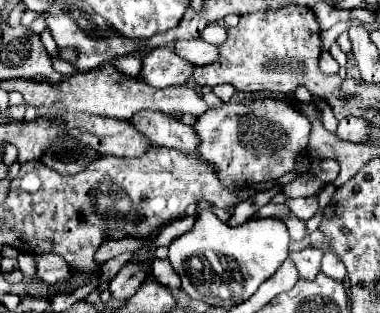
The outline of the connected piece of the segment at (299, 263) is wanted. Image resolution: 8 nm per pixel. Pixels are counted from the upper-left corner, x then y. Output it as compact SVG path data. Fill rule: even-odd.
M305 248L305 250L299 250L299 252L291 252L291 260L293 264L297 266L297 272L299 272L299 278L303 280L313 280L317 274L319 274L319 264L321 264L321 254L323 250L319 248Z

